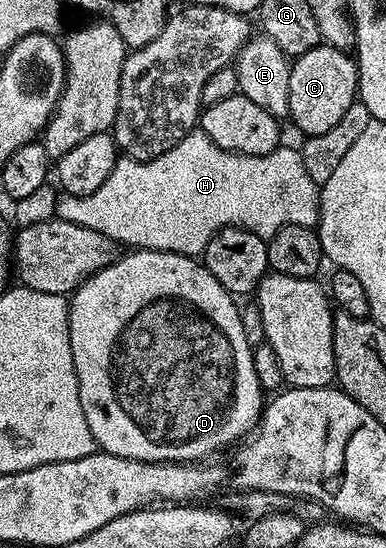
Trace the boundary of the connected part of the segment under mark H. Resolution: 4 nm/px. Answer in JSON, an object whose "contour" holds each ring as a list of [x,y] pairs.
{"contour":[[[192,132],[158,159],[136,162],[129,157],[118,157],[111,176],[87,196],[58,193],[57,217],[93,228],[125,248],[201,256],[208,242],[226,226],[241,227],[266,240],[287,225],[316,227],[321,217],[321,192],[307,174],[300,149],[292,150],[288,144],[282,144],[263,156],[232,154],[205,134]]]}

